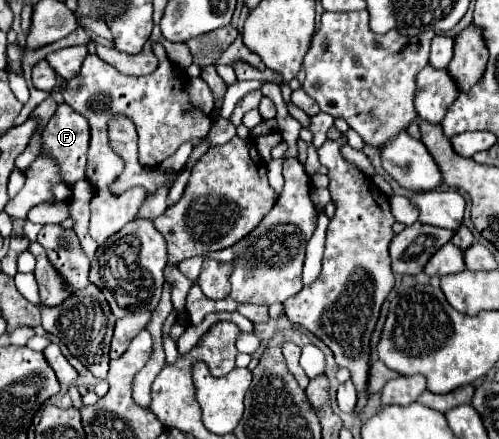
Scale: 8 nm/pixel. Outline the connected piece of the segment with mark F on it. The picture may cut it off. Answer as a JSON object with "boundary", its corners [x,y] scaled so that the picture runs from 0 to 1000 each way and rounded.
{"boundary":[[[122,235],[110,253],[110,262],[102,267],[102,276],[94,280],[90,298],[86,298],[86,344],[102,349],[114,371],[122,376],[122,403],[126,412],[146,426],[158,408],[170,403],[170,349],[178,335],[178,285],[174,271],[158,257],[150,257],[138,239]]]}

